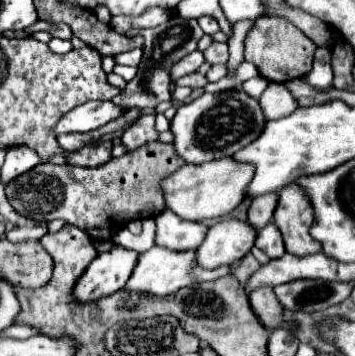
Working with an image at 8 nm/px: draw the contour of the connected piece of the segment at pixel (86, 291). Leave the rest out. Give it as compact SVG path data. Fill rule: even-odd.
M119 246L119 250L99 252L75 282L73 298L77 302L93 302L121 290L135 268L137 252Z

